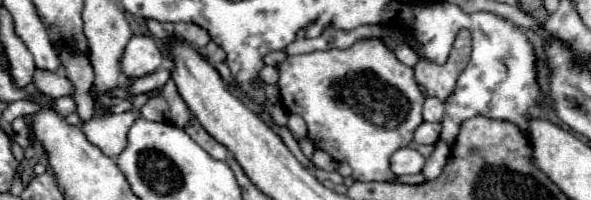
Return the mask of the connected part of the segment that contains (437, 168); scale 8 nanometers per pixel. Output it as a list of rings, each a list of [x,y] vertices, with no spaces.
[[[437,142],[435,144],[435,152],[427,158],[427,164],[425,164],[425,170],[423,170],[423,174],[425,174],[425,178],[427,180],[435,180],[441,172],[443,172],[443,166],[445,166],[445,162],[447,162],[447,158],[449,158],[449,146],[445,144],[445,142]]]

